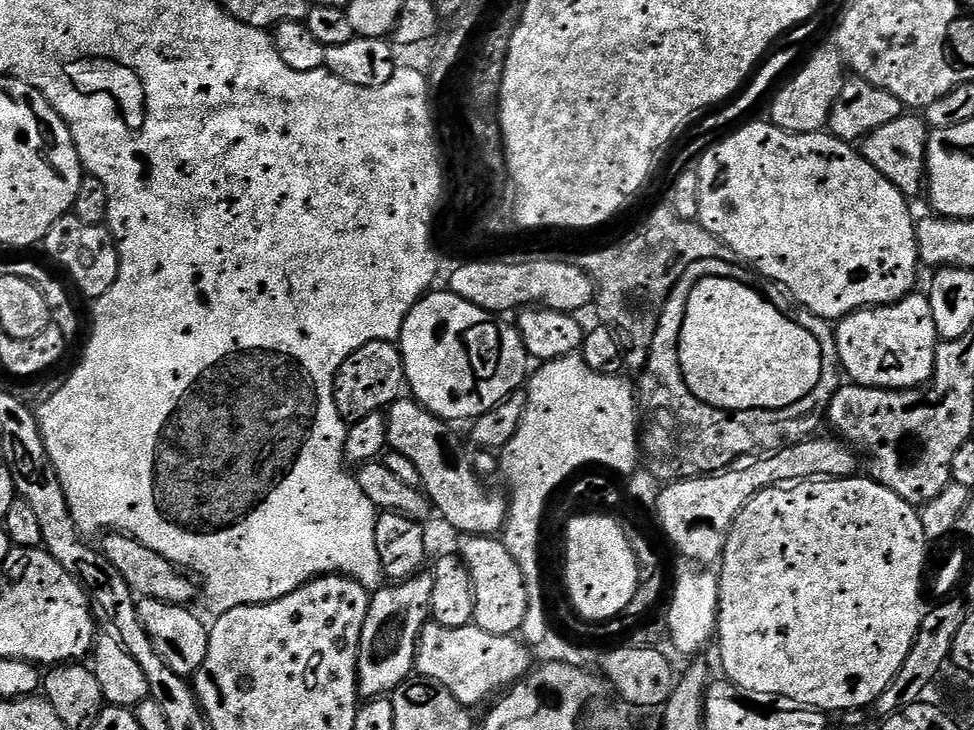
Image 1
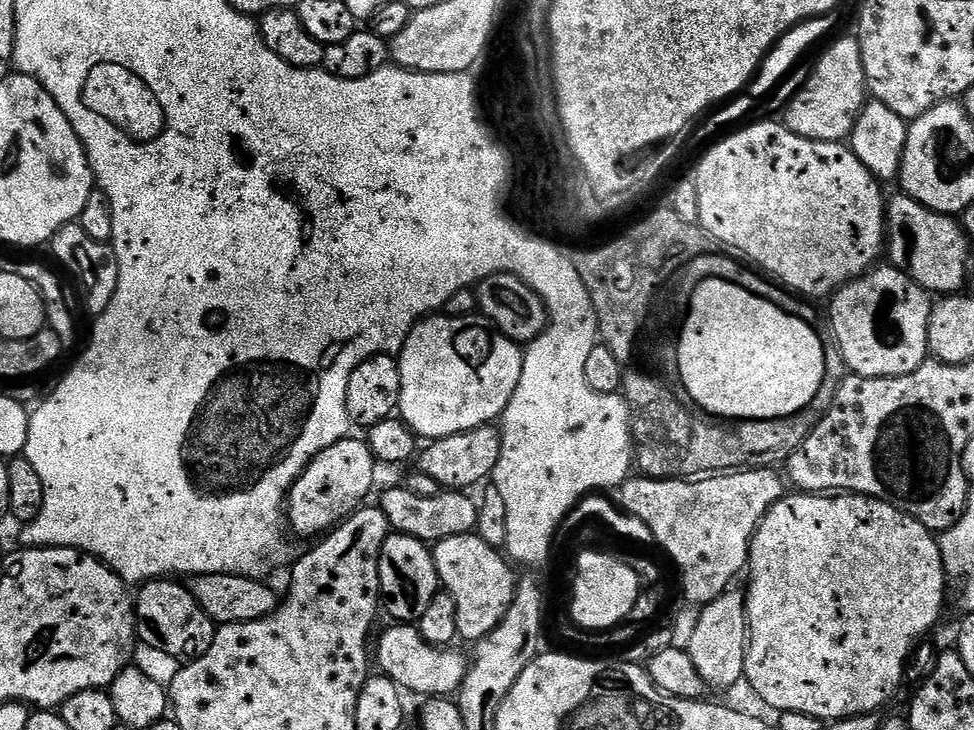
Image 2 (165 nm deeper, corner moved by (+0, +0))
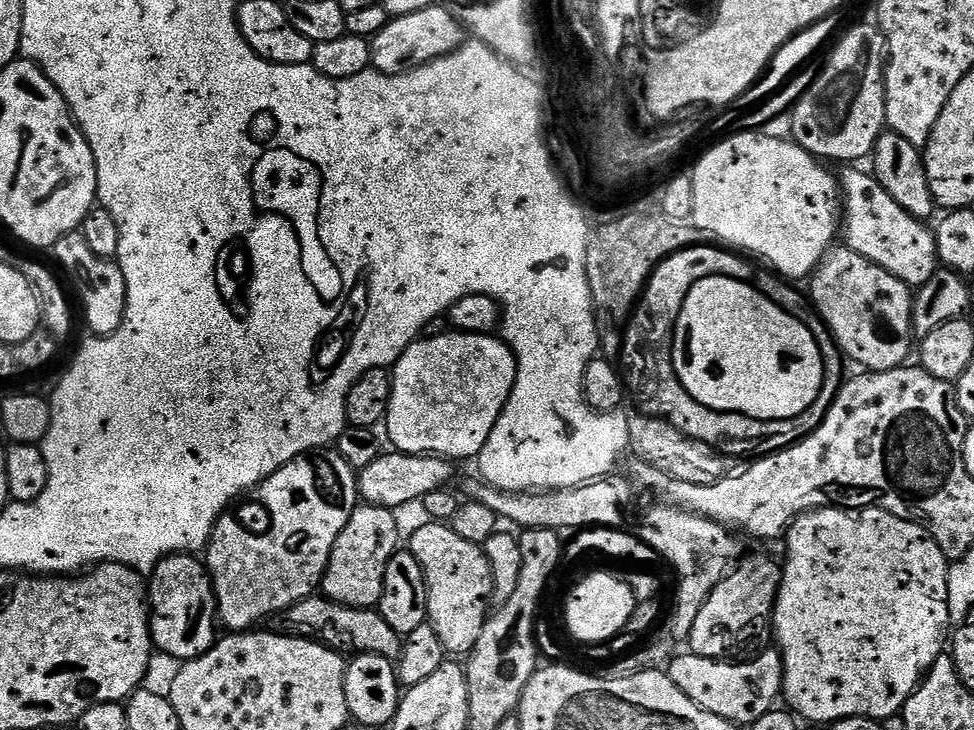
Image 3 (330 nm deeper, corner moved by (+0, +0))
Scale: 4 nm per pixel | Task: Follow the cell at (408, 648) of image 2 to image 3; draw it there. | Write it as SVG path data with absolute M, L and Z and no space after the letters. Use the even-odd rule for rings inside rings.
M323 594L308 596L294 607L275 617L275 627L286 636L300 636L304 640L315 640L333 648L341 654L378 654L396 662L400 659L401 636L382 618L376 608L355 608L328 599ZM277 624L277 625L276 625Z

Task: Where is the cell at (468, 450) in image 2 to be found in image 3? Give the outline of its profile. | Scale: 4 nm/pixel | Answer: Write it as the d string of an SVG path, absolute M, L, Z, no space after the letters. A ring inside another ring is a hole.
M395 450L385 451L370 466L359 469L358 496L365 505L373 508L400 510L403 504L423 501L430 490L448 488L452 480L453 461L443 456L411 456Z

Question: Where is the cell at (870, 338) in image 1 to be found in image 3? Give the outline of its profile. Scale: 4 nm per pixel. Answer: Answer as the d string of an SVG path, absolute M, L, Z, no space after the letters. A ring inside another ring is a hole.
M847 246L833 247L820 260L820 265L810 277L812 292L810 299L820 317L828 323L840 351L849 361L857 360L864 370L885 372L891 368L899 368L905 363L908 351L914 348L914 333L912 330L912 298L913 289L903 284L894 274L882 270L874 262L862 258L853 248Z

